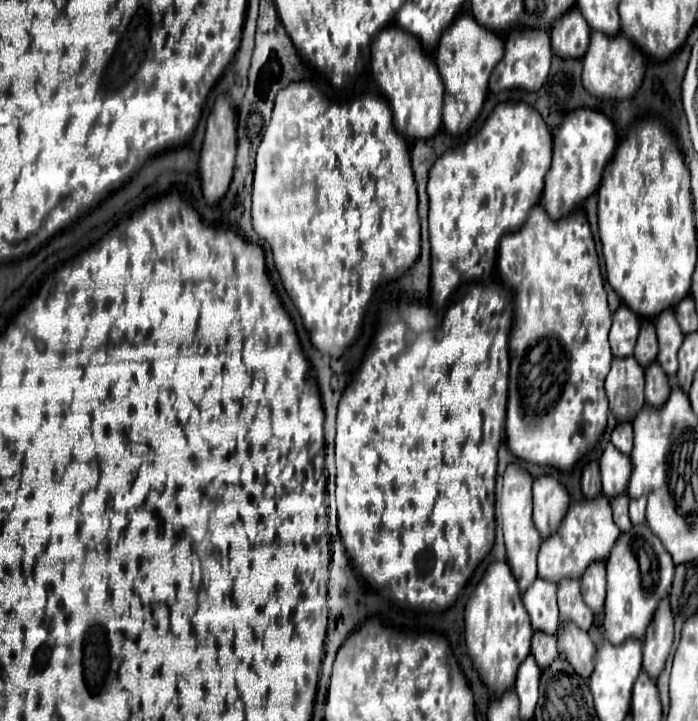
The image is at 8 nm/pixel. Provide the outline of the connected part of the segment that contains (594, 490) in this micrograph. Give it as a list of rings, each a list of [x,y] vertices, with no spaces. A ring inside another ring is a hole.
[[[593,460],[581,470],[581,488],[587,498],[593,498],[601,492],[601,476],[599,476],[599,464]]]

